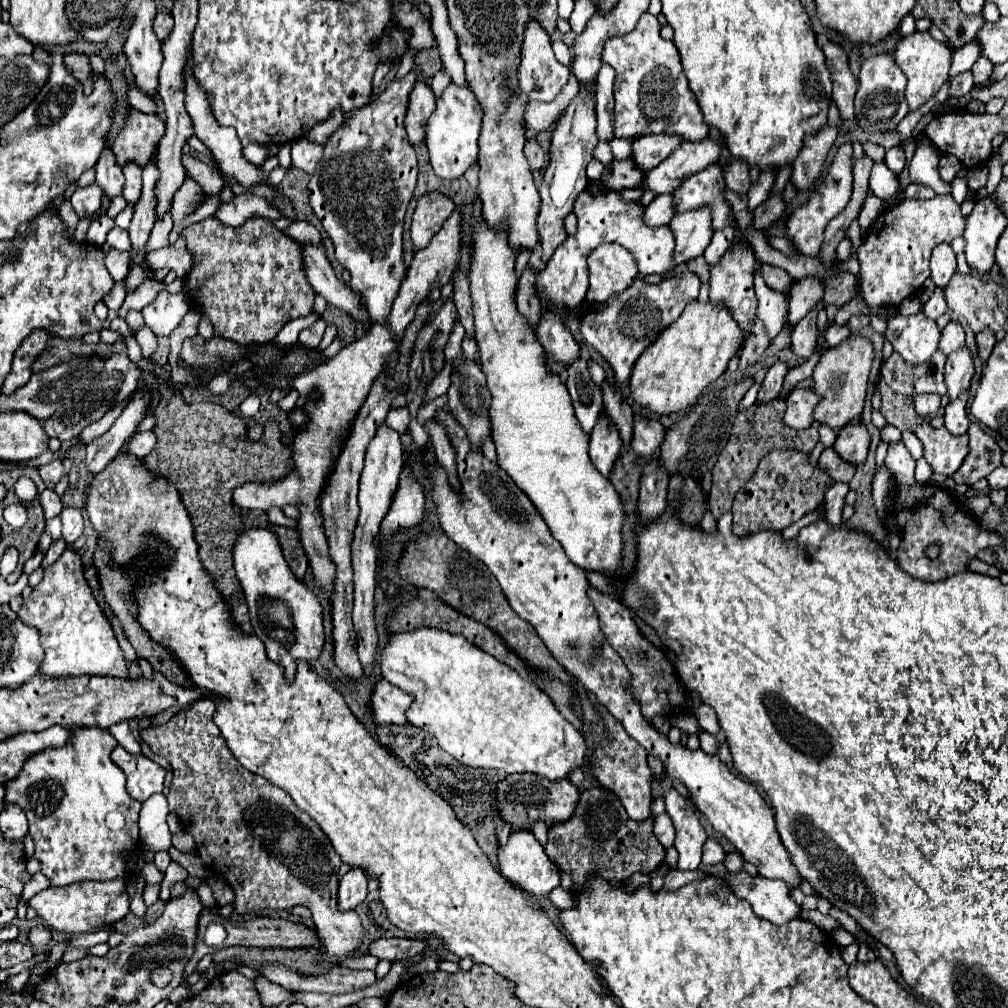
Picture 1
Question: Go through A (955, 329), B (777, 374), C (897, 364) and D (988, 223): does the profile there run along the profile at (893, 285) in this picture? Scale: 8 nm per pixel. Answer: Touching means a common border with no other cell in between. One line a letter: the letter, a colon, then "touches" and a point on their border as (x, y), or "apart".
A: apart
B: apart
C: apart
D: touches (964, 226)

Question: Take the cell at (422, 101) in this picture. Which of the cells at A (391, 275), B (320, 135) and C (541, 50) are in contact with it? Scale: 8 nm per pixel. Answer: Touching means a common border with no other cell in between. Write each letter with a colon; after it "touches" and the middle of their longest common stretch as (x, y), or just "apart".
A: touches (406, 114)
B: apart
C: apart

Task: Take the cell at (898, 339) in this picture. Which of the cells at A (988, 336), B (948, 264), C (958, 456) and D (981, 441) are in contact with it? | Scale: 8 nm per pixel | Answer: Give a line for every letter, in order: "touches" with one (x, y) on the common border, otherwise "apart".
A: apart
B: apart
C: apart
D: apart

